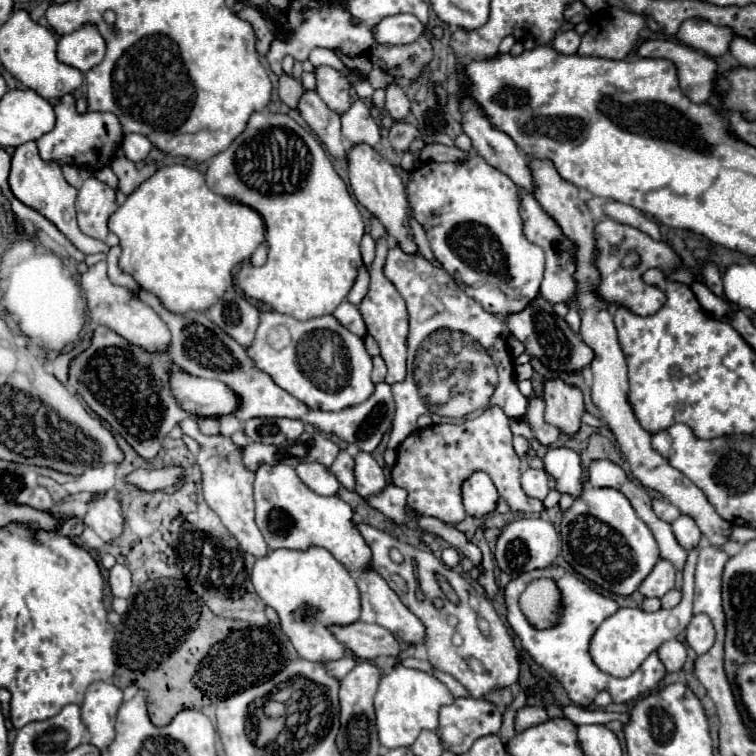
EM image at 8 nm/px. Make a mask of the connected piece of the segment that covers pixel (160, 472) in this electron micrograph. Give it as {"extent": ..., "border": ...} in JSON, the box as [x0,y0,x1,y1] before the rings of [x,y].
{"extent":[125,464,187,494],"border":[[[167,464],[161,468],[137,468],[125,476],[129,486],[135,486],[141,492],[165,492],[173,494],[181,488],[181,480],[187,476],[183,466]]]}

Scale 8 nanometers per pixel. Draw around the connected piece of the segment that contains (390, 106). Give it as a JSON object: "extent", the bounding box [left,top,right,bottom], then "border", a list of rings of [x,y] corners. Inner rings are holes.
{"extent":[385,84,411,120],"border":[[[391,84],[391,86],[387,88],[387,100],[385,100],[385,108],[387,108],[387,112],[391,114],[391,118],[403,120],[403,118],[409,114],[409,106],[411,106],[411,102],[407,100],[403,88]]]}

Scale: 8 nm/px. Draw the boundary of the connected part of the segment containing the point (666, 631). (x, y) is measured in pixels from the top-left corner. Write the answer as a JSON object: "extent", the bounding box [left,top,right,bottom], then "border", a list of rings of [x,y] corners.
{"extent":[589,550,697,678],"border":[[[697,550],[689,552],[689,560],[687,566],[683,570],[683,600],[671,608],[671,610],[659,610],[659,612],[643,612],[641,608],[619,608],[613,616],[609,616],[593,634],[591,642],[589,642],[589,654],[593,658],[593,662],[607,674],[615,676],[615,678],[627,678],[629,674],[633,674],[633,670],[637,670],[637,666],[641,666],[641,662],[655,650],[659,650],[659,646],[671,638],[677,638],[679,632],[683,632],[687,628],[687,624],[693,618],[693,570],[695,570],[695,558],[697,558]]]}

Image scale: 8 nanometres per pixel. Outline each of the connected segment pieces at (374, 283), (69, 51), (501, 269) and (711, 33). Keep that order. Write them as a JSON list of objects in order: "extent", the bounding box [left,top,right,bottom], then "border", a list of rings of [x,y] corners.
[{"extent":[359,240,407,384],"border":[[[379,240],[377,242],[377,256],[375,262],[371,266],[371,286],[367,296],[363,298],[363,302],[359,304],[359,310],[363,314],[367,332],[377,340],[379,348],[381,348],[381,358],[387,364],[387,384],[395,384],[395,382],[403,382],[405,380],[405,358],[407,358],[407,308],[405,308],[405,300],[399,296],[399,292],[395,290],[395,286],[383,276],[383,266],[385,266],[385,256],[389,250],[389,242],[387,240]]]},{"extent":[57,26,105,74],"border":[[[83,26],[59,38],[57,58],[83,74],[93,66],[101,64],[103,56],[105,56],[105,40],[101,38],[95,26]]]},{"extent":[407,156,545,320],"border":[[[473,156],[465,162],[423,162],[411,172],[407,184],[407,198],[413,206],[415,220],[423,226],[435,258],[443,268],[463,286],[485,284],[501,292],[501,314],[505,320],[509,314],[517,314],[539,296],[539,286],[545,270],[543,250],[531,244],[523,236],[523,220],[519,216],[519,196],[513,180],[501,170],[489,166],[481,156]]]},{"extent":[677,18,733,56],"border":[[[691,18],[689,22],[683,22],[681,30],[677,32],[677,40],[681,44],[701,50],[709,56],[721,56],[729,52],[731,38],[733,38],[733,30],[725,26],[713,26],[711,22],[699,18]]]}]

